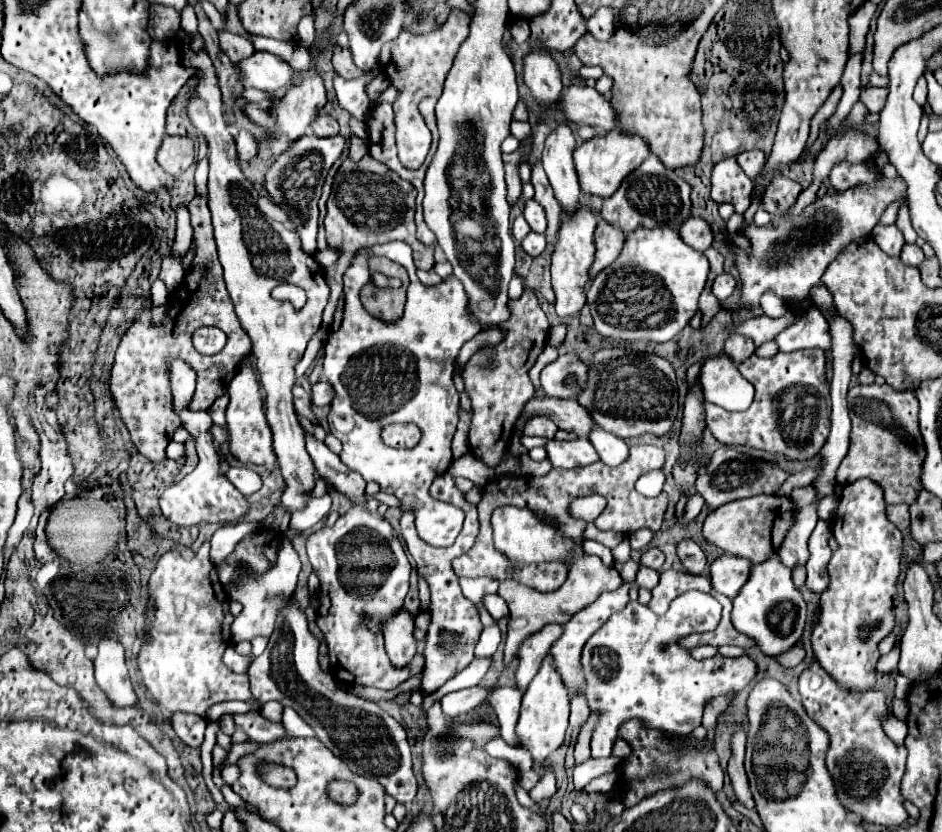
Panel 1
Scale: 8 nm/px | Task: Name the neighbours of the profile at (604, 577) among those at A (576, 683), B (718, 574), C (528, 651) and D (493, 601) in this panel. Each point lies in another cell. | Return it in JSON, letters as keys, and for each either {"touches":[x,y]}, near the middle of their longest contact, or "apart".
{"A":{"touches":[591,602]},"B":"apart","C":{"touches":[536,633]},"D":{"touches":[505,603]}}

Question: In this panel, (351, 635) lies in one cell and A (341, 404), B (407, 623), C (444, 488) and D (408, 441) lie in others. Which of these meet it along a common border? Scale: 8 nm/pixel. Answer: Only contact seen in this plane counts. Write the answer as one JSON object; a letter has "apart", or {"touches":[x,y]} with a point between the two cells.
{"A":{"touches":[352,469]},"B":{"touches":[384,645]},"C":{"touches":[424,658]},"D":"apart"}

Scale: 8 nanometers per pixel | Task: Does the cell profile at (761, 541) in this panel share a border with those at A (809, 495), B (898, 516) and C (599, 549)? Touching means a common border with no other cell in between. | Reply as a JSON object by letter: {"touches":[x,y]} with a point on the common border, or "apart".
{"A":{"touches":[794,502]},"B":"apart","C":"apart"}

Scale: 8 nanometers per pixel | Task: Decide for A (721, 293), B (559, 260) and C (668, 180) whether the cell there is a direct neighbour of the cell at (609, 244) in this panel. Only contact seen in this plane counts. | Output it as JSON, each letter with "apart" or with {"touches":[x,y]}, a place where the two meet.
{"A":"apart","B":{"touches":[593,254]},"C":{"touches":[614,225]}}

